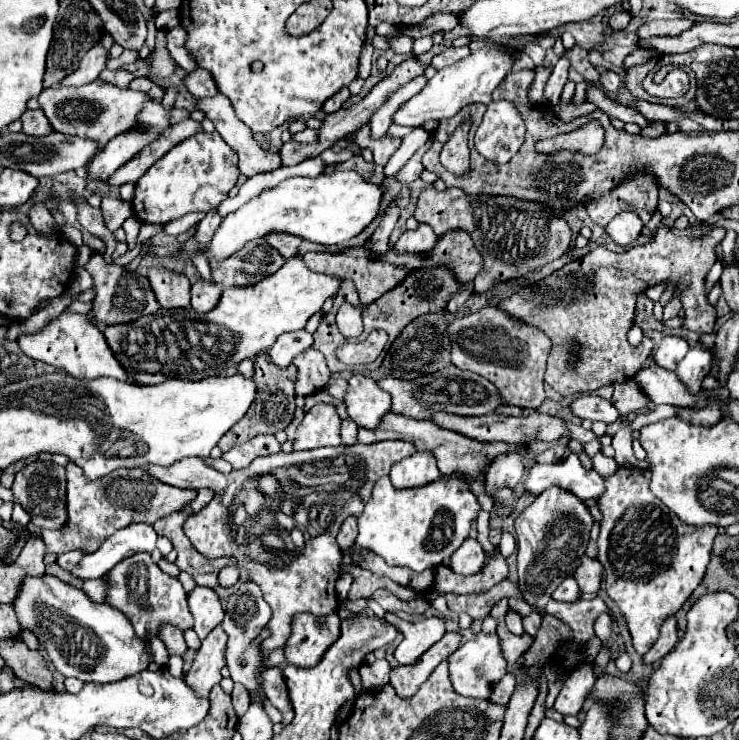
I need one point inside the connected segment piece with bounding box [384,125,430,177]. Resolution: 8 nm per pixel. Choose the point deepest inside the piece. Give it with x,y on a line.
419,136

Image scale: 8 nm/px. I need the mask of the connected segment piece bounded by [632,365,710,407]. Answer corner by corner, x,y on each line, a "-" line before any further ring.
658,365
640,369
632,377
632,381
638,385
642,393
646,393
646,397
654,405
668,403
668,405
678,405
678,407
690,407
690,405
704,407
710,399
702,395
690,395
690,391
686,391
686,387
678,383
678,377
674,371
666,371

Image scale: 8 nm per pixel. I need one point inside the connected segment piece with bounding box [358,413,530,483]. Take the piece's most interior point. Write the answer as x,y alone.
454,452

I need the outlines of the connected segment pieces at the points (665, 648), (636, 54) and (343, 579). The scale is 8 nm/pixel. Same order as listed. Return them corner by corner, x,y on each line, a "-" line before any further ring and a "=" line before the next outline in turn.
670,617
670,619
666,619
666,623
662,625
658,641
650,647
650,651
648,651
646,655
642,655
642,663
656,663
656,661
660,661
666,653
670,653
670,651
674,649
676,643
678,643
676,619
=
636,49
636,51
632,51
626,59
624,59
624,63
622,63
622,67
624,69
630,69
630,67
634,67
634,65
640,65
640,63
644,63
644,61
648,61
650,57
656,57
658,53
654,53
654,51
646,51
646,49
=
342,573
340,579
338,579
338,583
336,583
336,593
338,593
340,599
346,599
350,585
352,585
352,575
350,573

